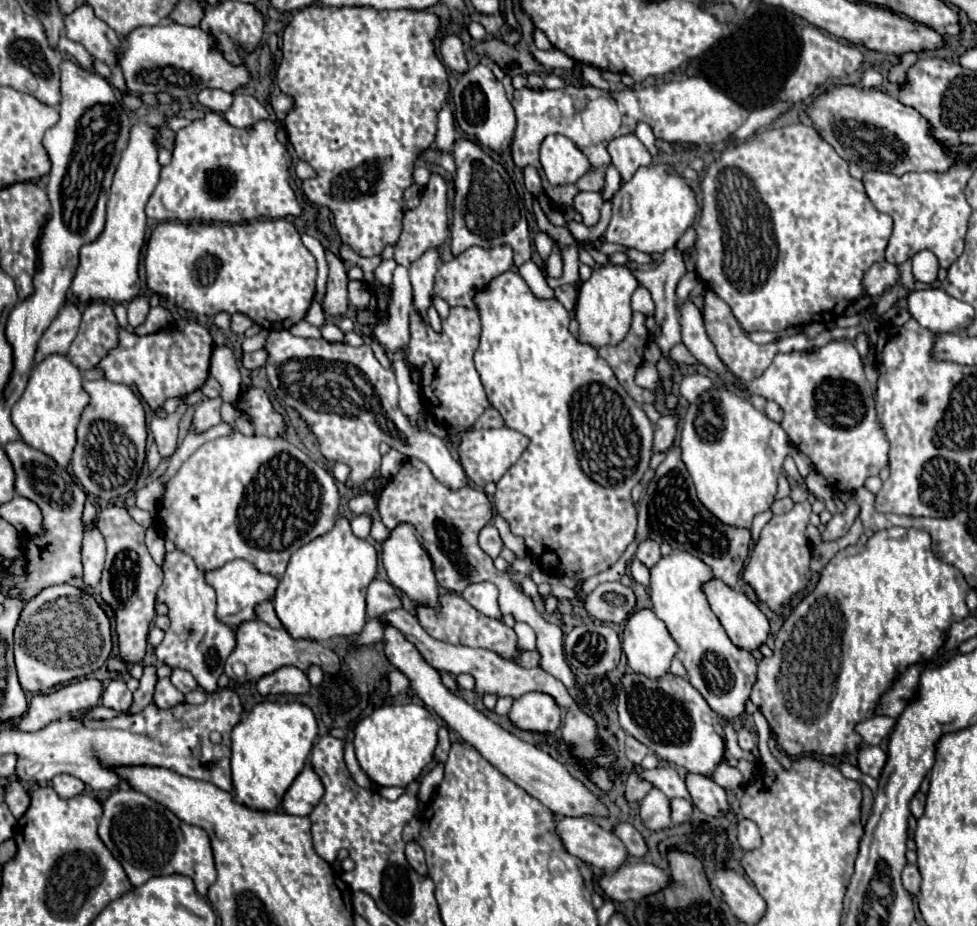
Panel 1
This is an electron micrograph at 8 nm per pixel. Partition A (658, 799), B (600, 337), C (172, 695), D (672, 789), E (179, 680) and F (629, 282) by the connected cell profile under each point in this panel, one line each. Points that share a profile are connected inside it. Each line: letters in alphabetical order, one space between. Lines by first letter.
A
B F
C
D
E

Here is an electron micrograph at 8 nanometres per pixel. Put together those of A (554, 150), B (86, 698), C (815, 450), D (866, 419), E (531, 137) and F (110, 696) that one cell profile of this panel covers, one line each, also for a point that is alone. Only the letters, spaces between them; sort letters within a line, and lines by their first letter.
A
B
C D
E
F

